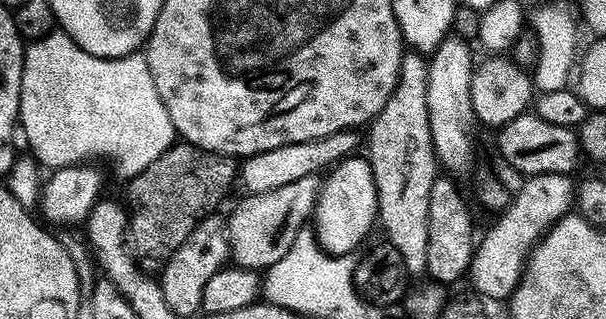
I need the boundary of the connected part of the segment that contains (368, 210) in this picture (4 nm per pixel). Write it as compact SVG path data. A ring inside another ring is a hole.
M342 158L328 169L329 177L324 177L311 217L312 227L317 227L316 243L335 256L352 253L354 251L352 248L379 220L375 178L369 161L365 158L353 159Z

